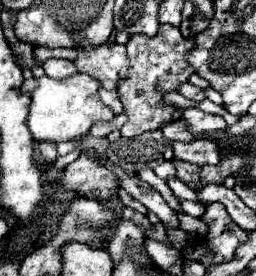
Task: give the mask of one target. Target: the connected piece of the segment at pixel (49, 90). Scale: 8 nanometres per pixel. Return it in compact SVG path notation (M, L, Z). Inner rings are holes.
M75 73L67 79L51 79L47 75L41 79L31 77L25 81L25 91L31 95L27 125L35 141L71 141L89 133L89 127L93 123L111 121L115 115L113 109L99 99L99 81L91 75Z

